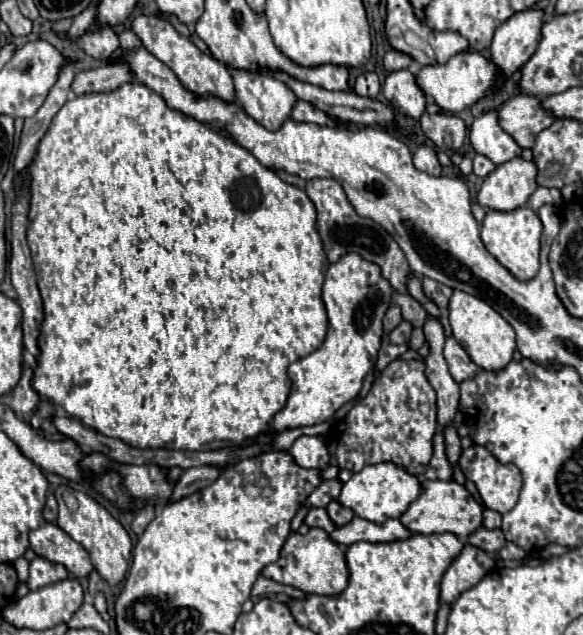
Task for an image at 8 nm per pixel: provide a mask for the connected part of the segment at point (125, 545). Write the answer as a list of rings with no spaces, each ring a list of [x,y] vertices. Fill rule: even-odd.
[[[79,493],[77,511],[69,511],[69,507],[65,503],[59,503],[57,525],[89,551],[91,561],[105,583],[109,583],[113,587],[125,579],[125,573],[127,573],[129,561],[131,561],[131,537],[123,529],[123,525],[117,519],[113,519],[113,515],[103,505],[99,505],[87,493]]]

